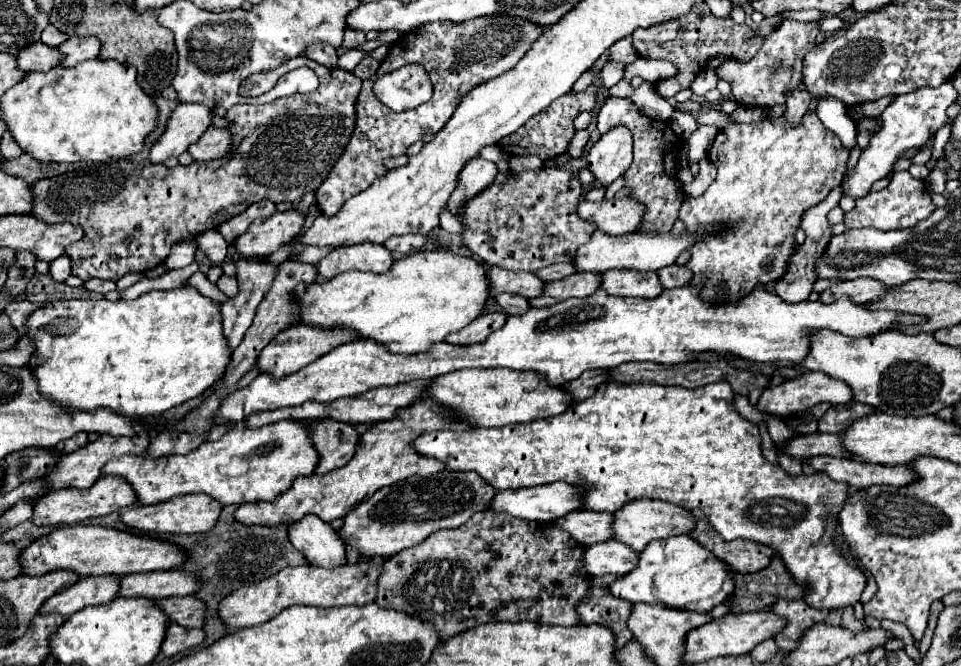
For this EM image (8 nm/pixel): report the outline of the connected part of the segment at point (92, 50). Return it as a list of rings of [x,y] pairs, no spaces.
[[[71,36],[67,42],[63,42],[59,46],[61,54],[65,54],[63,66],[77,66],[79,62],[85,62],[89,58],[97,58],[99,56],[99,48],[101,42],[93,36]]]

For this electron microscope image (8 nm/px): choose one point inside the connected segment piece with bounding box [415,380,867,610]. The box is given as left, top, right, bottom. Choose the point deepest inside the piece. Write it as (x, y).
(629, 441)

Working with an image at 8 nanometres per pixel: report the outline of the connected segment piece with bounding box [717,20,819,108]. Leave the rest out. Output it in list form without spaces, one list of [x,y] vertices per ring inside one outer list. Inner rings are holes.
[[[783,20],[783,24],[763,38],[763,46],[749,62],[723,62],[717,72],[733,88],[733,98],[741,106],[761,106],[771,108],[775,104],[785,104],[787,92],[803,84],[803,58],[815,46],[819,34],[819,24],[799,24],[795,20]]]

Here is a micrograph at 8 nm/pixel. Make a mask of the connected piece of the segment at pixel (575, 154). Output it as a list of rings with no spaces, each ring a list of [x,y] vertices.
[[[587,130],[575,134],[575,138],[573,138],[571,146],[569,146],[571,158],[579,158],[579,156],[583,154],[583,150],[585,150],[585,146],[587,146],[587,140],[589,140],[589,132],[587,132]]]

